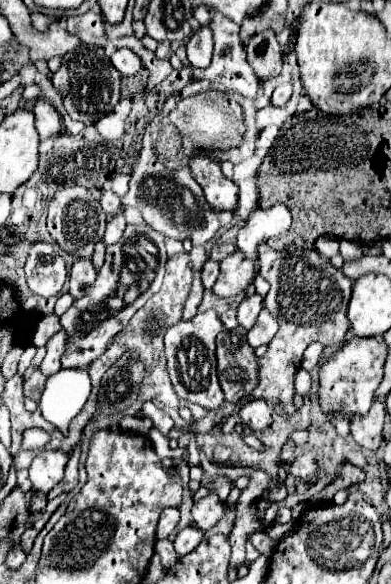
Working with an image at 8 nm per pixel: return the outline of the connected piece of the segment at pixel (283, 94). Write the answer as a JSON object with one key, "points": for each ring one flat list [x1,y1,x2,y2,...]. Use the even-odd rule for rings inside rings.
{"points":[[283,83,283,85,275,87,273,97,271,97,271,103,277,105,277,107,285,105,285,103,289,101,289,97,291,97,291,91,293,91,293,85,291,85,291,83]]}

